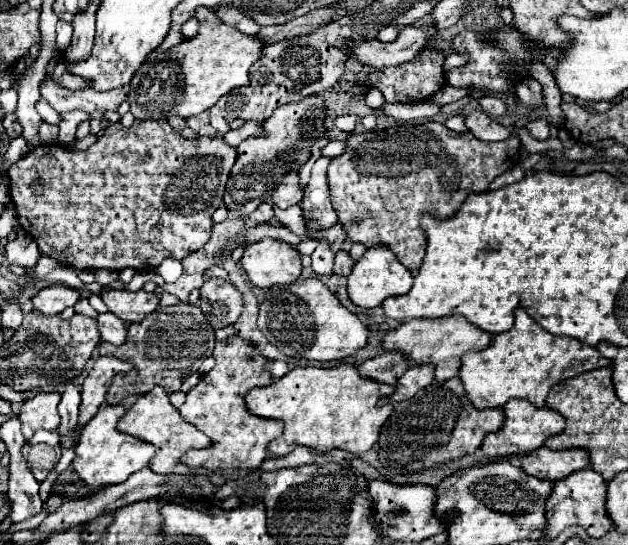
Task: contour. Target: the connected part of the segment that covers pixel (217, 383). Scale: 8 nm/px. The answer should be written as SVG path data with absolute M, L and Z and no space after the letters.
M238 335L226 341L218 341L214 349L214 359L216 365L212 367L212 371L200 377L198 385L186 393L186 403L180 407L180 415L188 423L196 425L202 433L206 433L212 445L208 449L188 451L188 455L184 453L182 463L188 463L190 469L210 469L210 483L214 487L220 487L224 481L244 477L252 469L258 469L268 455L268 443L282 435L284 423L260 419L244 407L244 395L250 389L272 383L270 373L264 369L268 359L264 359L250 341Z

